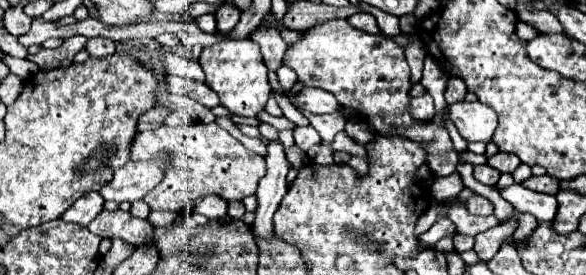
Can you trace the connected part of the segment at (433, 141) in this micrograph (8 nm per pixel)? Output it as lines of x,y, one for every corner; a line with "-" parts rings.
429,120
425,124
411,124
409,128
397,128
393,134
421,144
427,152
427,166
435,176
449,176
455,172
459,154
443,126

